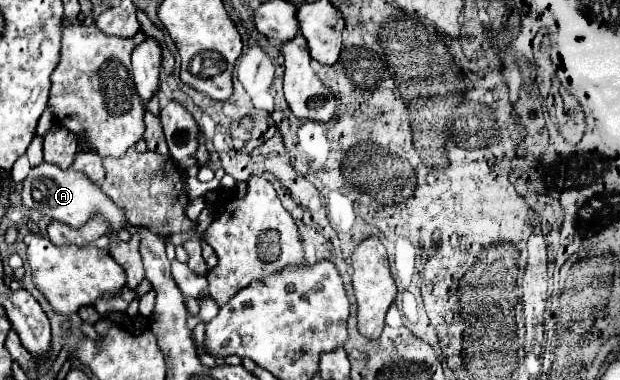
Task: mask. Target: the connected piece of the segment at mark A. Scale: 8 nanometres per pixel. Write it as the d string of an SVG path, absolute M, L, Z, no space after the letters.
M40 163L38 167L30 169L28 177L24 179L22 203L28 209L36 209L42 215L52 217L54 221L70 225L72 229L80 229L92 217L100 215L108 223L106 237L110 239L110 243L118 241L116 233L122 231L124 225L128 223L128 217L124 215L124 209L116 207L116 203L112 203L112 199L108 199L108 195L104 195L100 185L96 185L88 179L88 175L84 175L82 171L74 171L74 169L60 169L60 167L54 167L50 163Z

